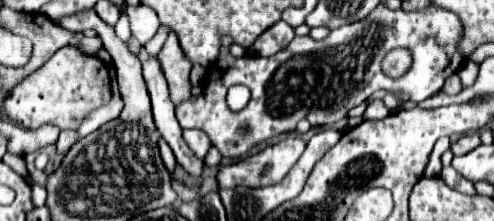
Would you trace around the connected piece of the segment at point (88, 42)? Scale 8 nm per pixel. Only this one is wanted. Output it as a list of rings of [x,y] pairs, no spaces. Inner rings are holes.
[[[84,37],[79,45],[78,49],[87,54],[95,54],[103,46],[100,37]]]

